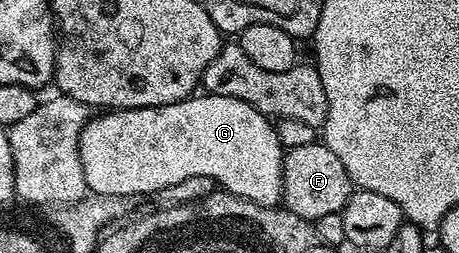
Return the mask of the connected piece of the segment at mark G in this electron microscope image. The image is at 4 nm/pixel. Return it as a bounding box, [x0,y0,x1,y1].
[79,94,286,208]

